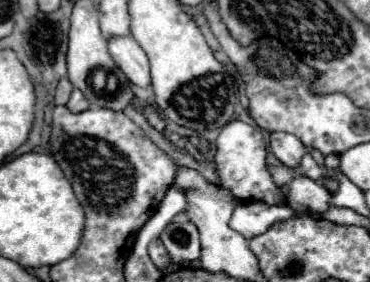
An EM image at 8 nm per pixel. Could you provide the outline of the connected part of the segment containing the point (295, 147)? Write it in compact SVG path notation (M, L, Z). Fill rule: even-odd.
M271 132L269 134L269 146L271 146L271 152L285 166L291 166L291 168L297 166L299 160L303 158L303 154L305 154L303 142L289 132Z

